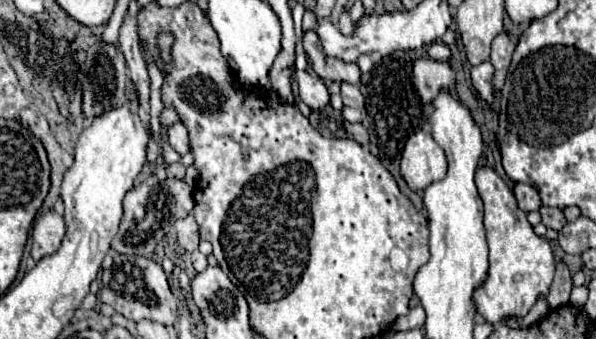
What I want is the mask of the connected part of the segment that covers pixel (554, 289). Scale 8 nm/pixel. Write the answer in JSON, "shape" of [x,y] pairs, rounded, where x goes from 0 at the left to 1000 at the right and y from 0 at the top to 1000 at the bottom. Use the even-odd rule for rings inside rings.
{"shape":[[[938,770],[935,788],[931,788],[931,823],[928,823],[928,841],[924,841],[924,858],[918,870],[918,894],[924,912],[938,912],[945,900],[955,894],[955,870],[958,870],[958,853],[961,853],[961,829],[958,829],[958,805],[955,805],[955,788]]]}

